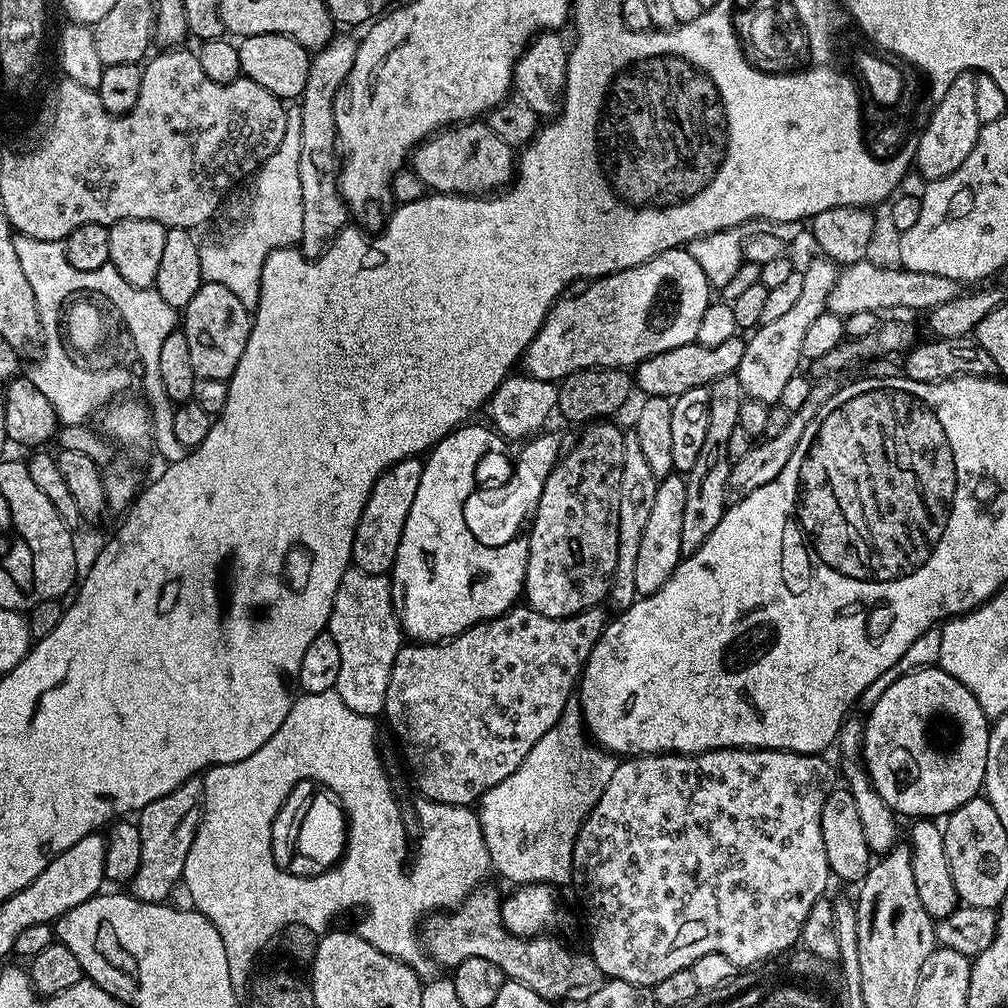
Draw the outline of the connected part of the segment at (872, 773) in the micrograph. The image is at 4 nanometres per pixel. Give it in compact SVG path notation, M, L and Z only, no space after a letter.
M939 666L932 668L920 668L917 672L908 672L905 676L900 676L880 697L876 700L876 705L869 710L868 716L864 720L864 750L862 753L862 763L868 769L868 776L872 780L873 786L882 794L882 798L892 807L893 812L901 817L912 816L911 818L944 818L949 812L954 811L958 806L974 799L984 786L984 775L986 774L986 752L987 740L990 727L990 717L978 706L978 698L958 678L946 674Z

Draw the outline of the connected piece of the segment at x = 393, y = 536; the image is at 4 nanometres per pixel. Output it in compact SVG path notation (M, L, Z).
M411 456L387 468L374 482L354 530L351 567L372 575L391 573L398 554L398 542L402 542L406 514L410 514L410 506L414 506L414 494L418 494L423 469L424 460Z

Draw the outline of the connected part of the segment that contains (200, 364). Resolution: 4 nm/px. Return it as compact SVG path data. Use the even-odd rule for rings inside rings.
M201 284L198 294L182 310L182 331L186 334L186 346L190 346L190 362L197 378L218 378L228 380L246 350L248 335L252 329L253 317L226 286Z

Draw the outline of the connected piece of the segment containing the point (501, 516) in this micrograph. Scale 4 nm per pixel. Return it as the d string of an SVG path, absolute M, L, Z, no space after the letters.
M542 432L531 437L516 456L514 468L508 478L498 486L474 488L463 503L463 521L470 534L484 548L497 548L519 537L524 524L535 515L537 504L541 500L546 478L559 463L566 444L556 432Z

